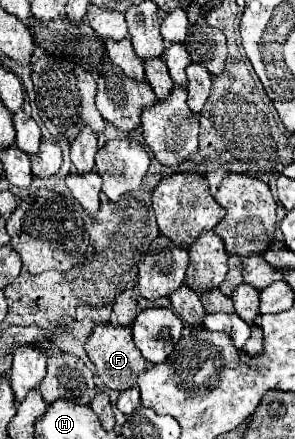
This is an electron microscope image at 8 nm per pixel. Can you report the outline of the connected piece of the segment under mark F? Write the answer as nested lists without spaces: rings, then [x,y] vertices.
[[[97,323],[93,327],[93,333],[89,335],[89,339],[85,343],[85,351],[87,351],[89,359],[93,361],[101,381],[109,389],[115,389],[115,391],[123,391],[123,389],[135,387],[139,373],[143,373],[147,369],[147,361],[143,359],[141,351],[133,343],[131,327],[111,325],[111,323]]]

